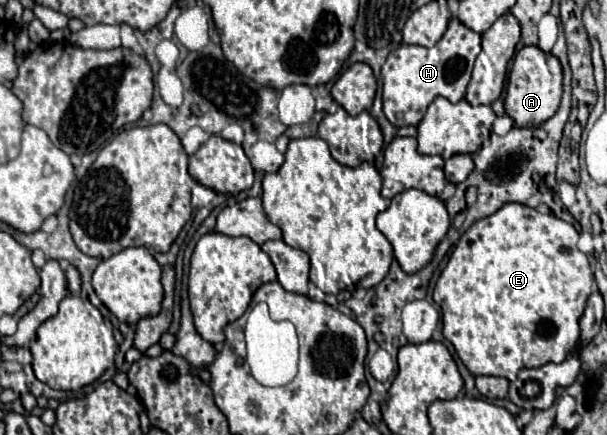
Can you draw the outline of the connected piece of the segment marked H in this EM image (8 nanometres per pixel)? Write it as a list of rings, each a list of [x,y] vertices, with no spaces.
[[[452,17],[444,37],[430,49],[420,45],[400,45],[392,51],[382,65],[382,99],[384,115],[394,127],[418,125],[426,113],[426,107],[436,97],[446,97],[452,103],[464,99],[466,85],[472,75],[474,59],[480,53],[480,35],[464,27]]]

